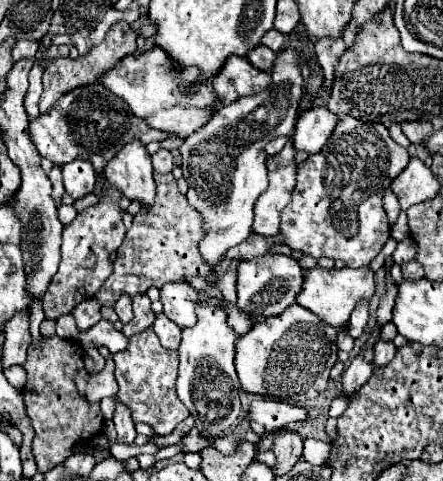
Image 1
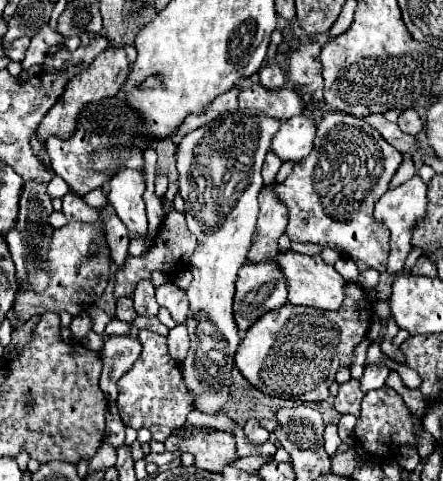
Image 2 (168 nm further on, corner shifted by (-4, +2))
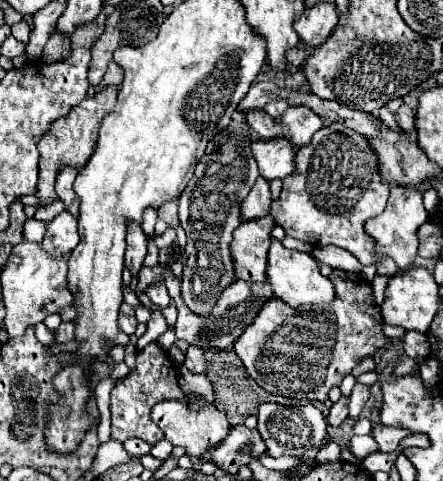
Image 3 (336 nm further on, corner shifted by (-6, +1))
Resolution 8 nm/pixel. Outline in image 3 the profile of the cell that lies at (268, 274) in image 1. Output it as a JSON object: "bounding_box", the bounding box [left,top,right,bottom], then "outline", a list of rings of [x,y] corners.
{"bounding_box":[175,282,273,350],"outline":[[[233,282],[231,286],[227,286],[227,290],[223,290],[223,294],[219,296],[219,302],[215,302],[215,310],[211,310],[211,314],[207,318],[201,318],[197,314],[193,314],[181,300],[181,296],[177,294],[175,298],[175,306],[177,306],[177,322],[175,322],[175,334],[177,338],[185,340],[187,344],[193,346],[201,346],[201,348],[215,348],[215,350],[227,350],[241,334],[243,330],[251,324],[251,320],[255,320],[257,312],[261,310],[261,306],[273,298],[271,286],[267,282],[263,284],[251,284],[251,282]]]}

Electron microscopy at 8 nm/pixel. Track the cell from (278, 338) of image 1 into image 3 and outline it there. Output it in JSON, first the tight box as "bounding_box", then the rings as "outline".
{"bounding_box":[235,268,389,402],"outline":[[[335,268],[329,278],[333,278],[335,286],[333,302],[311,306],[311,310],[295,310],[279,302],[279,298],[271,298],[263,304],[243,336],[235,340],[235,352],[243,360],[249,376],[267,392],[295,400],[325,402],[329,390],[339,386],[355,368],[357,358],[351,352],[361,352],[363,360],[375,356],[379,348],[389,346],[389,338],[383,334],[379,306],[363,274]]]}

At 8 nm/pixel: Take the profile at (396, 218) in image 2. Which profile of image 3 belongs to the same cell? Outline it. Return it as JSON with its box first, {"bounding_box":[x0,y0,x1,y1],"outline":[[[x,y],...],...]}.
{"bounding_box":[365,186,427,272],"outline":[[[391,186],[387,208],[365,222],[365,232],[375,240],[375,256],[377,258],[391,258],[397,268],[403,272],[413,266],[417,256],[417,228],[427,220],[427,212],[423,208],[423,194],[415,188],[407,186]]]}

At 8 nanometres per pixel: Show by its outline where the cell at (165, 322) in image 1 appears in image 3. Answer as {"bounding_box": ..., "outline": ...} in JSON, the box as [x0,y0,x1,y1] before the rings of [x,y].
{"bounding_box":[185,346,207,374],"outline":[[[189,346],[185,354],[185,368],[193,374],[203,374],[207,372],[207,360],[203,358],[203,350],[197,346]]]}

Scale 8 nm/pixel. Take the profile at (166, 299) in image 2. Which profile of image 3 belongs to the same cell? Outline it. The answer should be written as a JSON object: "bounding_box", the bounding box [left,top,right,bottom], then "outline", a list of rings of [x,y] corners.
{"bounding_box":[145,282,169,308],"outline":[[[155,282],[155,286],[149,286],[145,290],[145,294],[155,306],[159,306],[159,308],[167,308],[169,306],[169,294],[167,294],[167,288],[165,288],[163,282]]]}

